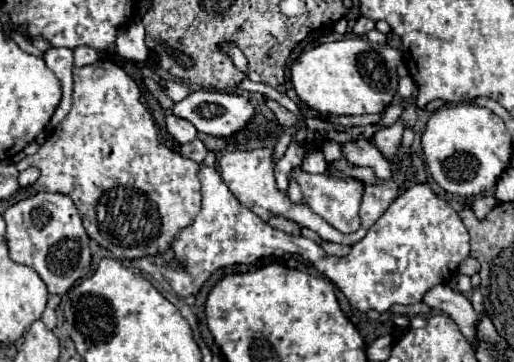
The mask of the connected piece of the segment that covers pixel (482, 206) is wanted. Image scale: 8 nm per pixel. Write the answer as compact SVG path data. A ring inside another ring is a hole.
M478 197L478 199L474 201L472 209L474 209L474 213L478 215L478 219L484 219L486 213L488 213L496 203L498 203L498 201L496 201L494 197Z

